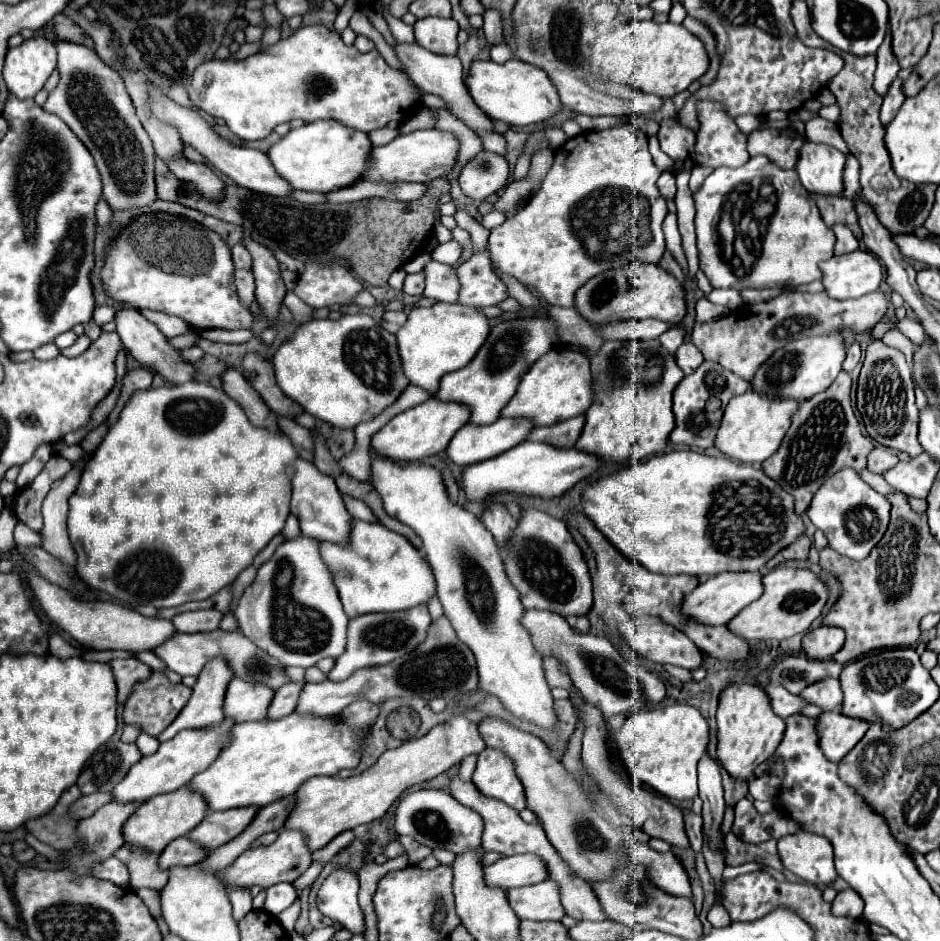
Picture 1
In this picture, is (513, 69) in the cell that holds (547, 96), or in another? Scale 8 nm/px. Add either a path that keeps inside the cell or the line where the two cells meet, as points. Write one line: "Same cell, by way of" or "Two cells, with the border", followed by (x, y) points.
Same cell, by way of (549, 94)

